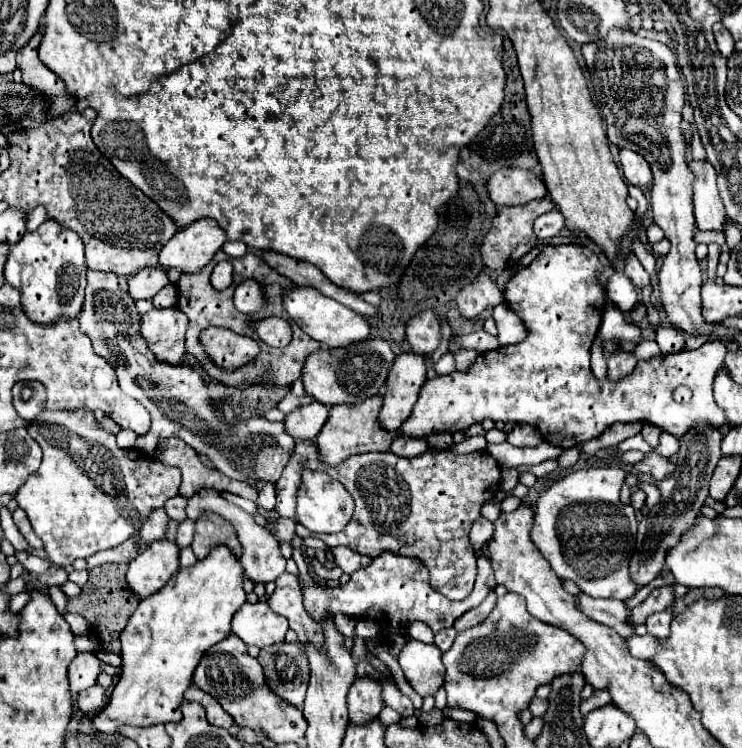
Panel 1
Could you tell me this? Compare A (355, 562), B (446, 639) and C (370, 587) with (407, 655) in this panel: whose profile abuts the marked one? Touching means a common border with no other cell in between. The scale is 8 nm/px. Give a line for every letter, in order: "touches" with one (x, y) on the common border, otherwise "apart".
A: apart
B: touches (438, 647)
C: touches (403, 646)

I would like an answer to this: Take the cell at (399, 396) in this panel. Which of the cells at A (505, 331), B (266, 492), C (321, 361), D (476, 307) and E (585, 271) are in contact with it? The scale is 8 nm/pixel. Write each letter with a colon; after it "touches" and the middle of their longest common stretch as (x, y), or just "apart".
A: apart
B: apart
C: touches (387, 374)
D: apart
E: touches (413, 406)

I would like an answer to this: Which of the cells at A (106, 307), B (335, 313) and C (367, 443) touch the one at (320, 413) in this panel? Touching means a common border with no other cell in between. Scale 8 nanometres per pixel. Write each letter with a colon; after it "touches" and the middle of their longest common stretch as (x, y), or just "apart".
A: touches (287, 432)
B: apart
C: touches (323, 424)

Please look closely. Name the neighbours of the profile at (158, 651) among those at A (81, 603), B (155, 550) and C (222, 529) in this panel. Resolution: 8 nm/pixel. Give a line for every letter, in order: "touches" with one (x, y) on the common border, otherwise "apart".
A: touches (125, 626)
B: touches (161, 586)
C: touches (216, 547)

